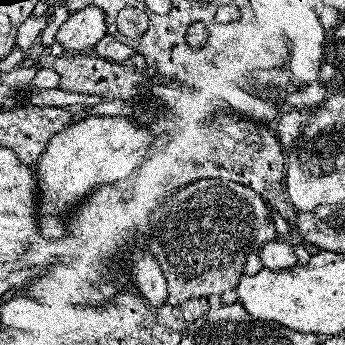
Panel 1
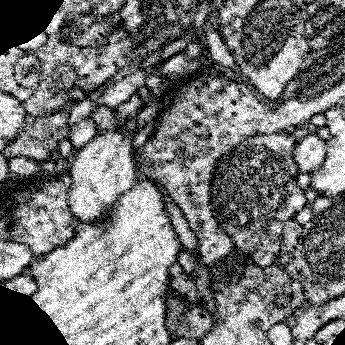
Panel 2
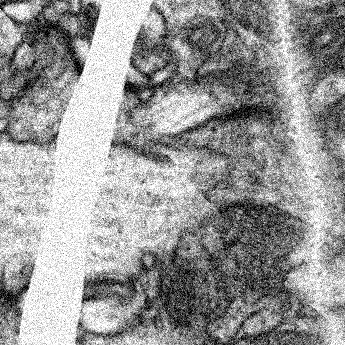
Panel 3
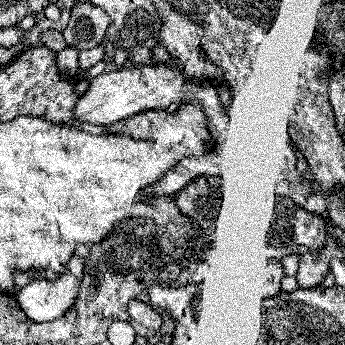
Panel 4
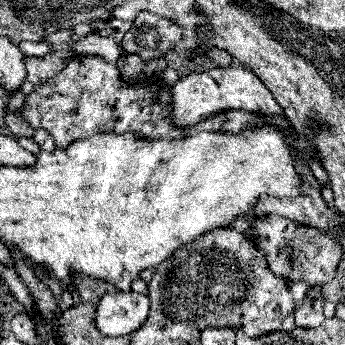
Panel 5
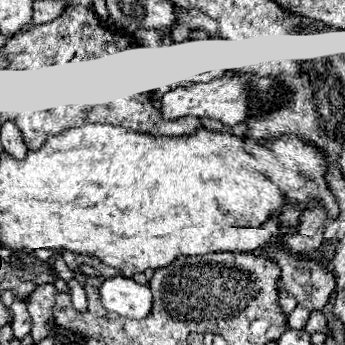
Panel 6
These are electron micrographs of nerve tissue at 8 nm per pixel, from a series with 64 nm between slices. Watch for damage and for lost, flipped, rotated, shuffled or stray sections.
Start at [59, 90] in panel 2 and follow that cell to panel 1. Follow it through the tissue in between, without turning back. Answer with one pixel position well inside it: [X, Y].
[109, 48]

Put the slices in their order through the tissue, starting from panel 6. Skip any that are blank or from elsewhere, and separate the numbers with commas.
6, 5, 4, 3, 2, 1

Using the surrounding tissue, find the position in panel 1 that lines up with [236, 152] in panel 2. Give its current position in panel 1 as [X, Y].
[231, 189]

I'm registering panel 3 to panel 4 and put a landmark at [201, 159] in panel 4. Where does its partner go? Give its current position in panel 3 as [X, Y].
[243, 190]

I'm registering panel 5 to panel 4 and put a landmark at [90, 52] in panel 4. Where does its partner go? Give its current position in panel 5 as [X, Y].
[155, 59]

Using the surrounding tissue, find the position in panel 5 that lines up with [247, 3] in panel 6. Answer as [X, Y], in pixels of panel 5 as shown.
[235, 11]

